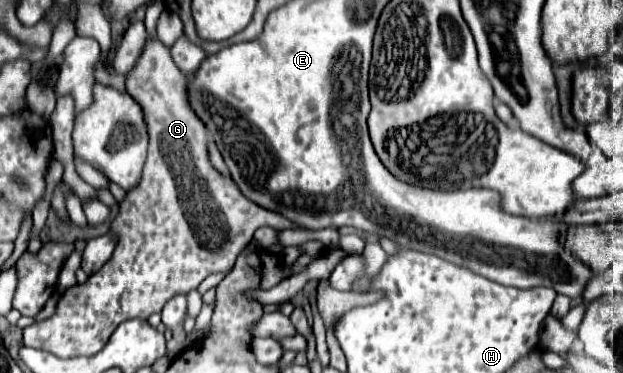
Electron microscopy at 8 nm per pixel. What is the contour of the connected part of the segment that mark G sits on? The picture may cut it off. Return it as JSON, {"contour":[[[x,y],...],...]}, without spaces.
{"contour":[[[147,41],[143,55],[137,65],[127,73],[127,91],[139,103],[149,133],[149,157],[143,169],[141,183],[131,189],[119,207],[111,229],[119,235],[113,257],[93,273],[87,283],[69,287],[57,303],[55,313],[35,325],[23,329],[23,345],[43,349],[55,357],[91,357],[99,353],[109,341],[111,333],[119,323],[127,319],[147,319],[153,313],[161,313],[163,305],[179,295],[195,289],[211,273],[229,273],[235,265],[237,255],[253,239],[259,227],[273,229],[297,229],[277,213],[269,213],[259,205],[253,205],[237,185],[221,175],[209,161],[209,131],[197,117],[189,103],[187,79],[181,75],[169,55],[169,47],[161,41]]]}

